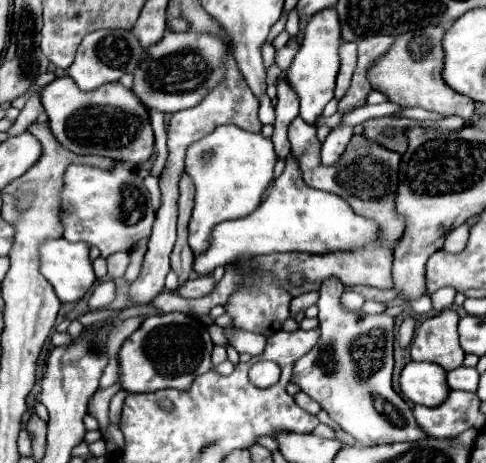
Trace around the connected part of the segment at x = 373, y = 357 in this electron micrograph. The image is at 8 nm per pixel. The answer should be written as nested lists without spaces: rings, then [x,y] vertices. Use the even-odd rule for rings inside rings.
[[[330,277],[320,287],[318,295],[318,321],[320,321],[320,341],[316,347],[304,355],[294,365],[292,381],[302,387],[320,407],[346,431],[350,433],[360,445],[382,445],[382,443],[396,443],[396,441],[418,441],[426,435],[420,431],[418,423],[412,417],[410,405],[394,391],[392,387],[392,371],[394,371],[394,357],[392,357],[392,343],[394,343],[394,317],[380,313],[380,315],[358,315],[342,309],[340,293],[344,293],[344,285]]]

